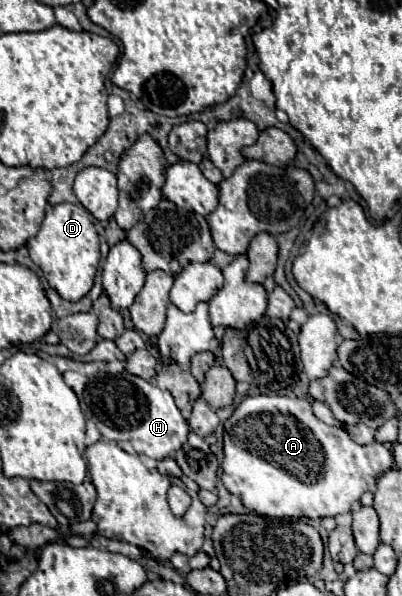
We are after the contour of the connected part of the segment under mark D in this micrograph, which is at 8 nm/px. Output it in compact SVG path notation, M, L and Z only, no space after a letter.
M60 203L50 207L38 235L32 237L26 247L30 259L42 269L50 287L56 289L66 301L78 301L92 289L100 261L100 247L92 215L82 205Z

